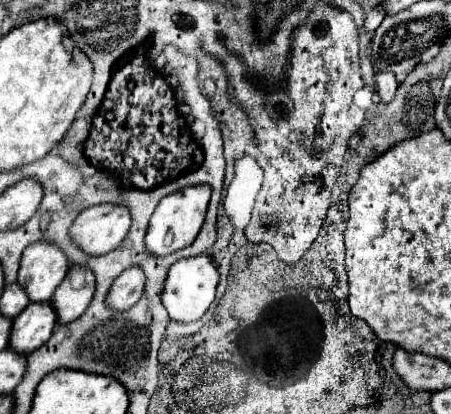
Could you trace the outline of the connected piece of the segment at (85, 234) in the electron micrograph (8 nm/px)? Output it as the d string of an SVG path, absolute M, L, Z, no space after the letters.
M96 205L82 215L70 227L72 243L88 257L102 257L114 251L130 229L130 215L120 205Z

